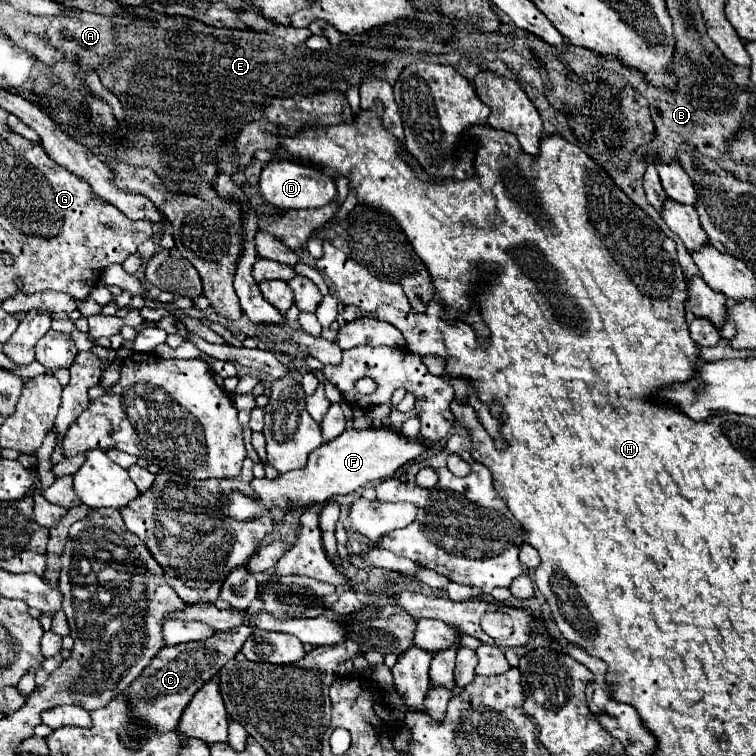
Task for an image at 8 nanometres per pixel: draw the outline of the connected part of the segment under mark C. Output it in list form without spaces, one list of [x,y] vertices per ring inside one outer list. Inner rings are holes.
[[[242,625],[230,631],[216,633],[214,637],[204,641],[190,641],[174,647],[164,647],[152,659],[150,667],[146,667],[146,671],[142,671],[142,675],[138,675],[138,679],[134,679],[134,683],[126,689],[126,695],[130,695],[130,711],[134,711],[134,719],[138,719],[142,727],[154,727],[154,731],[174,731],[182,711],[186,709],[194,693],[204,683],[214,679],[222,665],[236,657],[250,633],[252,627]]]

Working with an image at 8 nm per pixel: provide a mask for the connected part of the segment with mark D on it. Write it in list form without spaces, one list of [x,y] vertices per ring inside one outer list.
[[[274,159],[266,163],[260,173],[258,193],[276,209],[310,209],[310,207],[324,207],[336,199],[336,185],[334,179],[322,173],[316,167],[294,163],[286,159]]]

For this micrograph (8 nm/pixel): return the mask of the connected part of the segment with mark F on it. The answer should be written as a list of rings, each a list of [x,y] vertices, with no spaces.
[[[370,427],[364,431],[358,429],[346,429],[340,437],[324,443],[318,447],[304,469],[290,471],[284,475],[278,475],[278,479],[270,481],[254,479],[252,489],[258,493],[256,499],[246,497],[242,493],[232,495],[232,503],[226,503],[224,509],[228,511],[228,517],[236,521],[246,521],[262,511],[270,511],[272,505],[280,505],[284,511],[288,511],[288,505],[292,507],[304,507],[304,505],[322,505],[332,497],[354,493],[360,487],[366,487],[374,481],[382,481],[392,477],[402,465],[408,461],[414,461],[428,445],[422,441],[406,439],[398,429],[392,427]]]

